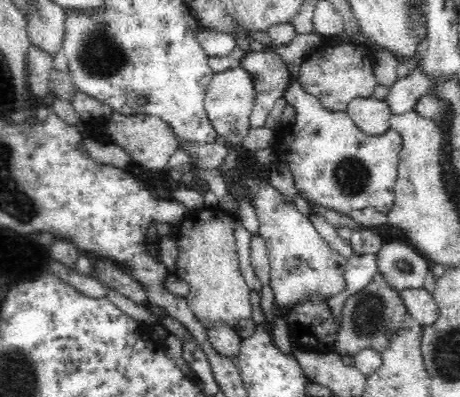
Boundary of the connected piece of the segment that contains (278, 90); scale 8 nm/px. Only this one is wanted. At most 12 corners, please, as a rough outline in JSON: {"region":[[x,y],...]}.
{"region":[[273,49],[247,53],[241,69],[257,99],[251,127],[265,125],[293,77]]}

